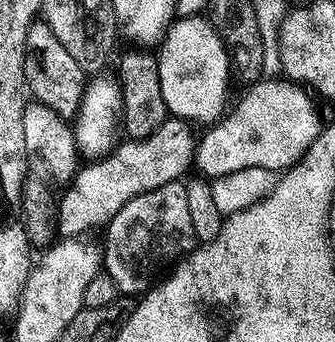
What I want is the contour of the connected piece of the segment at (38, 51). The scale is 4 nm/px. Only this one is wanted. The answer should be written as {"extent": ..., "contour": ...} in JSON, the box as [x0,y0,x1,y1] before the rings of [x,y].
{"extent":[25,19,87,119],"contour":[[[44,19],[33,22],[27,35],[27,52],[25,54],[25,84],[34,102],[51,107],[61,117],[73,119],[81,107],[85,94],[87,75],[75,63],[75,59],[51,31]]]}

